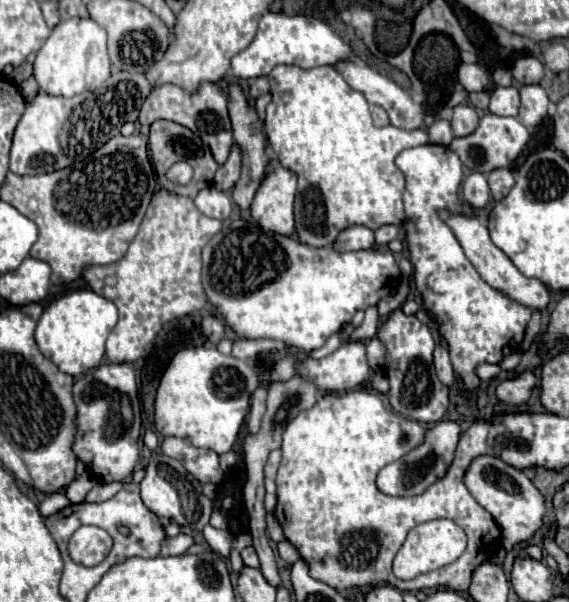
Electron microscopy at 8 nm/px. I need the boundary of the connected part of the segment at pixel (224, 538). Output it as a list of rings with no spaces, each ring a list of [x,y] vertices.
[[[207,524],[207,526],[203,528],[203,538],[205,538],[205,542],[207,542],[217,554],[229,558],[229,552],[231,552],[231,534],[229,534],[229,532],[217,530],[217,528],[213,528],[211,524]]]

